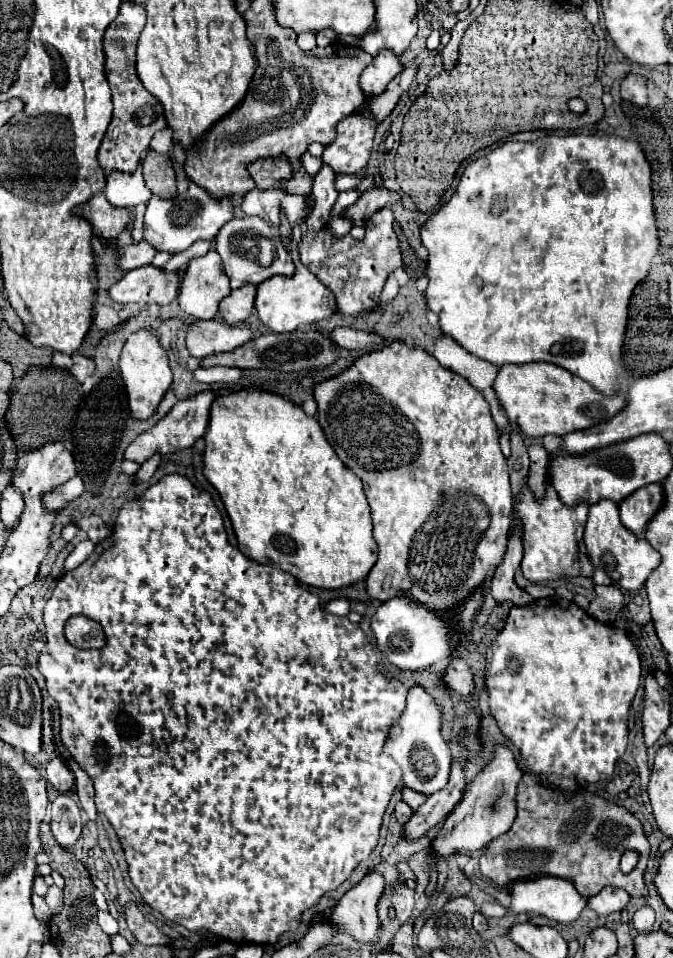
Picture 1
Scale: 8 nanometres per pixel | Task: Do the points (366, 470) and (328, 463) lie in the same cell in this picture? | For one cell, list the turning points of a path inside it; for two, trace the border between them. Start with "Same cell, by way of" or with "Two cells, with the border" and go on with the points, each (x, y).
Two cells, with the border (317, 418), (326, 439), (334, 448), (336, 455), (344, 462), (348, 469), (351, 469), (362, 480), (369, 512), (371, 513), (373, 536), (379, 549)

